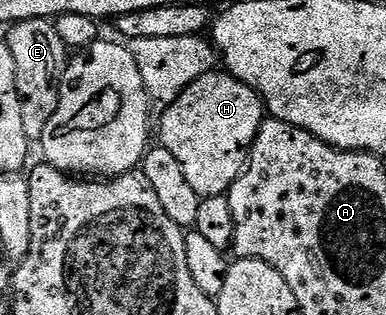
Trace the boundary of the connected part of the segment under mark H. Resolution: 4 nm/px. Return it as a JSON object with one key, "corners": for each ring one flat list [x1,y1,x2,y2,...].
{"corners":[[213,72,204,74,190,88,186,88,163,111,160,118,159,145,165,146,182,164,182,173,186,180,194,187,201,198,227,195,228,189,238,180,238,176,248,165,248,155,252,153,252,145,256,143,258,130,266,117,264,99,257,96,246,84,242,84,232,74,227,72]]}

